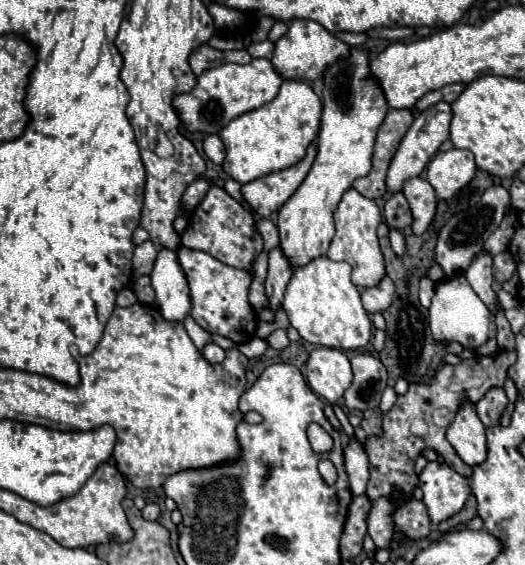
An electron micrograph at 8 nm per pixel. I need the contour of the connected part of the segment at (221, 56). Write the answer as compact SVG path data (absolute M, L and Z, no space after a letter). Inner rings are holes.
M202 45L190 55L190 67L194 75L202 75L204 71L220 67L224 63L250 63L250 61L252 57L248 55L248 51L218 51L210 45Z

